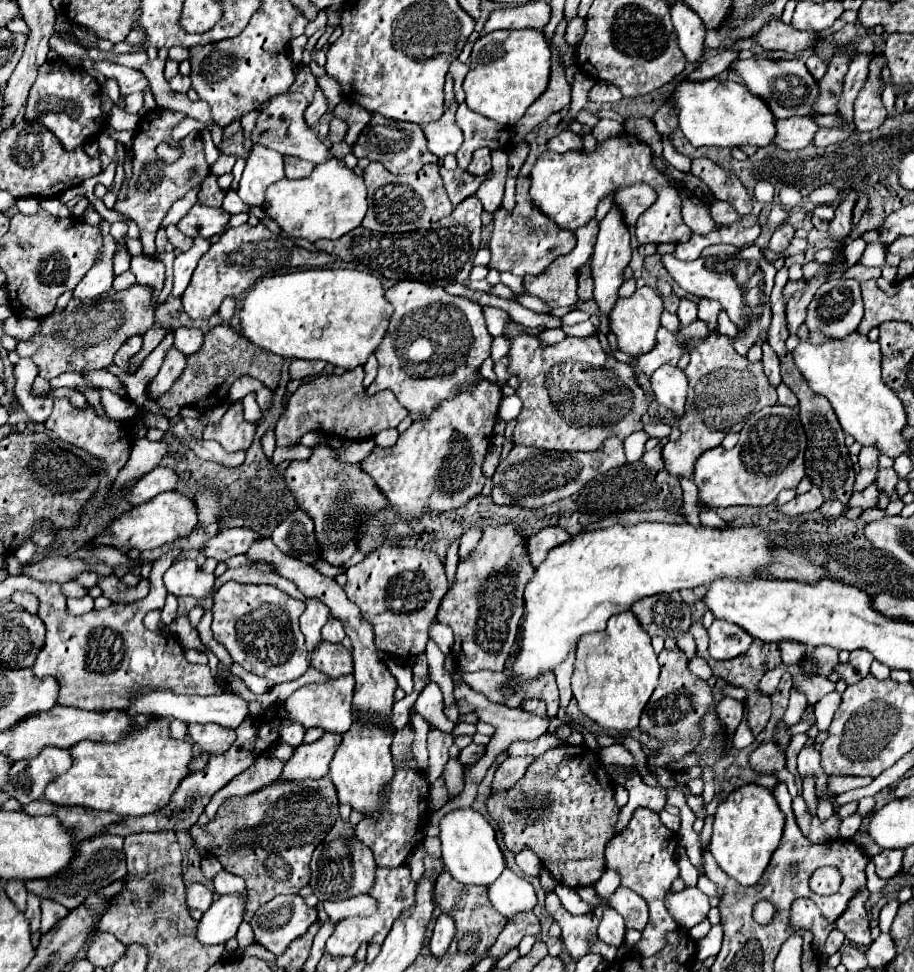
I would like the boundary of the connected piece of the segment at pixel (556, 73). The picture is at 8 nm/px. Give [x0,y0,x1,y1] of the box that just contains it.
[512,46,570,138]

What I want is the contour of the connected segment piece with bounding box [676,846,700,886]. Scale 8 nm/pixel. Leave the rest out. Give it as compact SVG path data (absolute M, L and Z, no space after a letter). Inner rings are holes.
M678 846L676 854L678 854L678 868L680 868L680 876L684 878L686 886L696 886L700 872L692 866L692 862L688 860L688 856L686 856L686 852L684 852L682 846Z

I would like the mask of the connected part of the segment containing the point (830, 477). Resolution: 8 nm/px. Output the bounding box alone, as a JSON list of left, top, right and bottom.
[768,267,854,504]

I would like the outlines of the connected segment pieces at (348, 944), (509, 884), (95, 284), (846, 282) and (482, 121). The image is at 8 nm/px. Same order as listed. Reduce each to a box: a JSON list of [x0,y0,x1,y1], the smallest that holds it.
[[328,866,416,956],[488,868,536,918],[74,232,118,300],[806,278,864,344],[456,104,510,170]]

